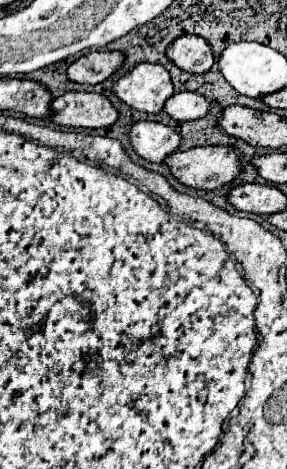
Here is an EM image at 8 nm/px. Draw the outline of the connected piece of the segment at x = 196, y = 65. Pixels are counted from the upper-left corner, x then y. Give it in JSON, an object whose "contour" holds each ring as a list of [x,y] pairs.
{"contour":[[[182,35],[166,47],[166,57],[188,73],[206,73],[212,67],[212,49],[198,35]]]}

